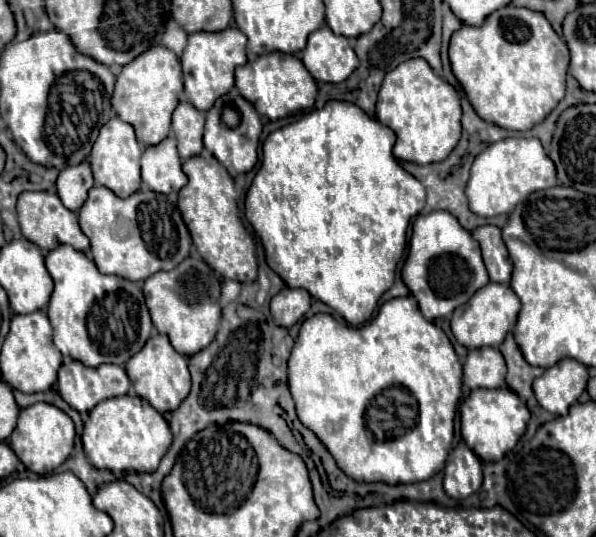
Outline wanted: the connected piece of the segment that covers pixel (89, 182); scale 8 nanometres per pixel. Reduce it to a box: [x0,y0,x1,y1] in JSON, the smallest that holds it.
[57,163,93,211]

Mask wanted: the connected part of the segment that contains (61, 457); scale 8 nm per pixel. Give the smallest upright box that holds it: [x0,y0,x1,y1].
[9,403,75,475]

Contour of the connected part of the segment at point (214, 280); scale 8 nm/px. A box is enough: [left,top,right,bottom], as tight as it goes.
[143,257,221,355]

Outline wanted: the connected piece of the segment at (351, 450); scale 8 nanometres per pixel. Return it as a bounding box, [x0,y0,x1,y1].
[289,295,463,485]

